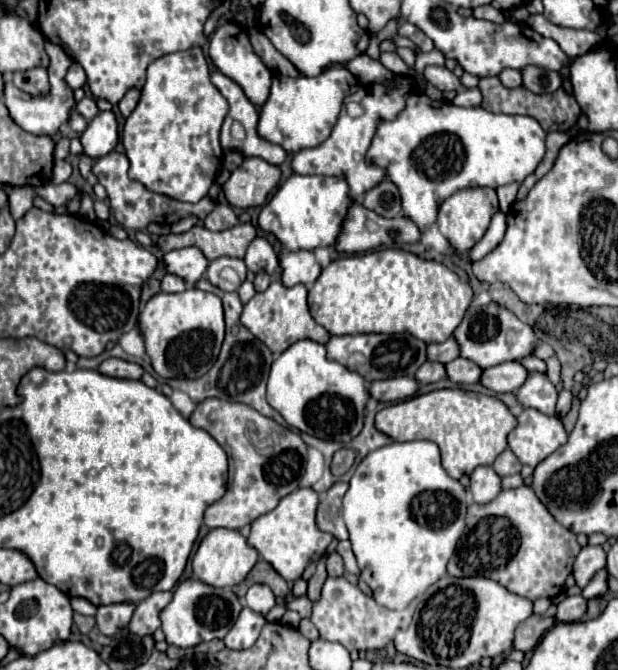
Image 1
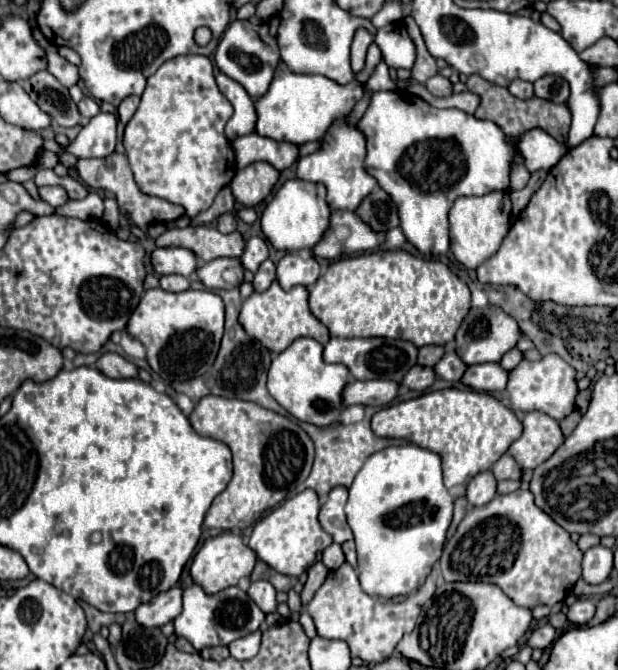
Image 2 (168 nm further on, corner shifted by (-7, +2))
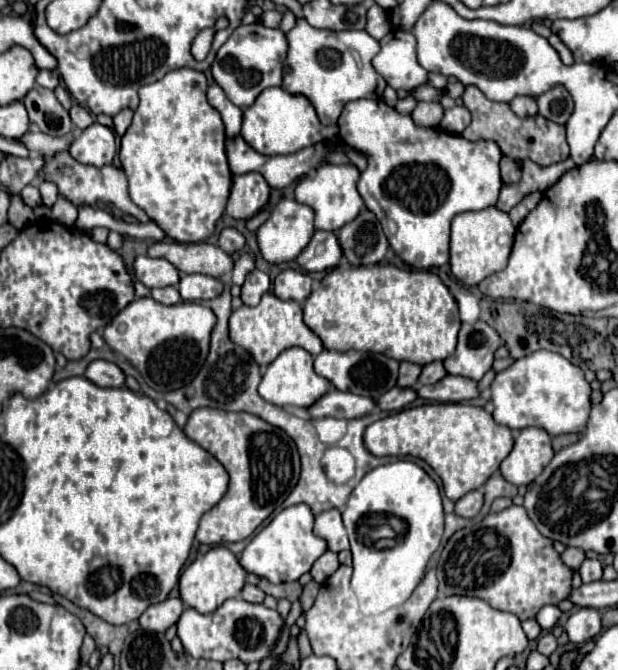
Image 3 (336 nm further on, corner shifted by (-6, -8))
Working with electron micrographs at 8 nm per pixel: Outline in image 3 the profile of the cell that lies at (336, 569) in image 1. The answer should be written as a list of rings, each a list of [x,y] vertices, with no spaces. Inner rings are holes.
[[[328,550],[328,552],[324,552],[324,554],[314,562],[310,574],[312,574],[312,578],[314,578],[316,582],[322,584],[322,582],[326,582],[326,578],[330,578],[330,574],[334,574],[334,572],[338,570],[338,566],[340,566],[338,556]]]

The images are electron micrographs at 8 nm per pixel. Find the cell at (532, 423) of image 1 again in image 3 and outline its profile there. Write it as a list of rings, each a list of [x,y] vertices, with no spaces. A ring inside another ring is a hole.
[[[536,426],[524,428],[520,430],[512,452],[500,464],[500,472],[516,486],[530,484],[550,464],[552,456],[554,450],[550,434]]]

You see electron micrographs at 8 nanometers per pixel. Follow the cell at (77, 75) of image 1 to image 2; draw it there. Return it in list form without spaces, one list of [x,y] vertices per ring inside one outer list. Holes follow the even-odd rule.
[[[49,46],[49,50],[47,50],[47,70],[49,70],[63,86],[67,86],[67,88],[79,82],[77,66],[73,66],[73,64],[67,62],[67,60],[63,60],[63,58],[57,54],[55,46]]]

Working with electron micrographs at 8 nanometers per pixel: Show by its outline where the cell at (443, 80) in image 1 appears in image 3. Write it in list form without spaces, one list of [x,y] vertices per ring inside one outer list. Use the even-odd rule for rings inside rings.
[[[418,102],[418,106],[412,112],[412,118],[420,126],[436,128],[442,120],[442,114],[444,114],[444,108],[440,102]]]

